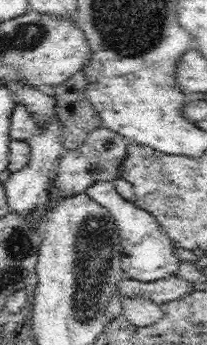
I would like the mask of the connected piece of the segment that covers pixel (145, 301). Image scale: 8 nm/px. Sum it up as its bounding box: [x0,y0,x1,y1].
[122,294,161,327]

